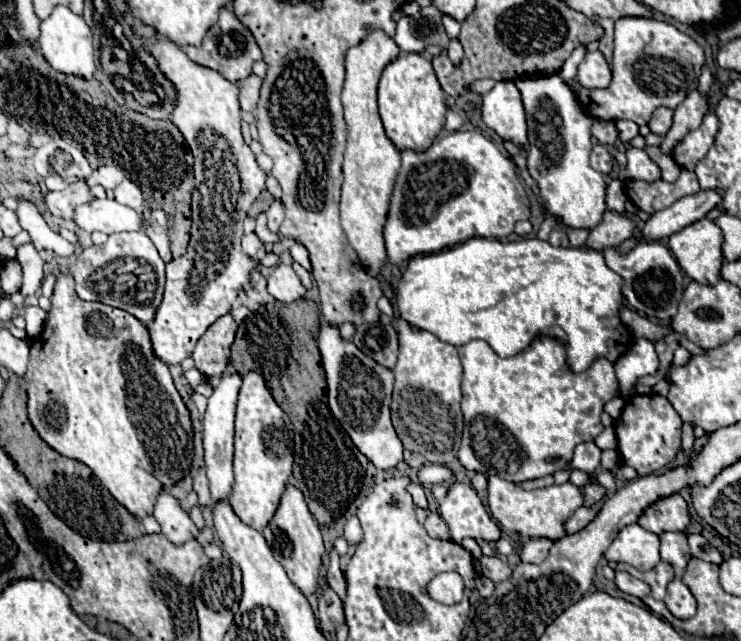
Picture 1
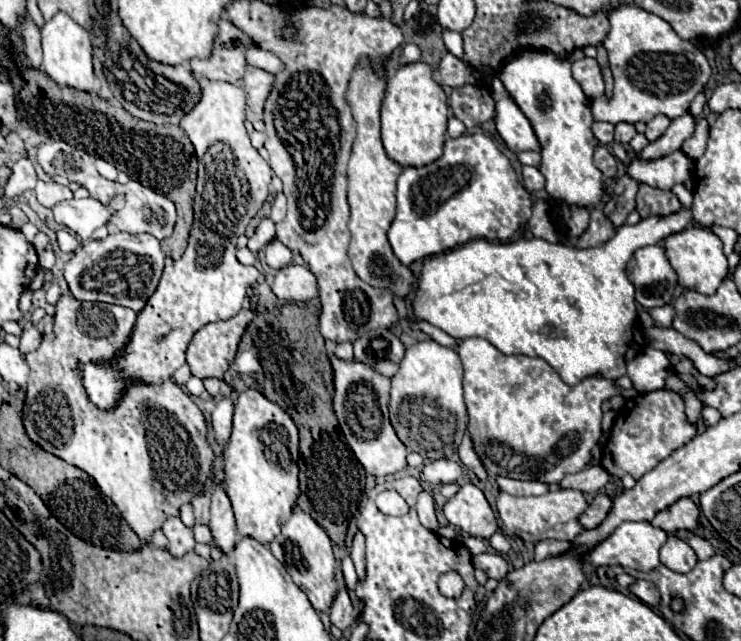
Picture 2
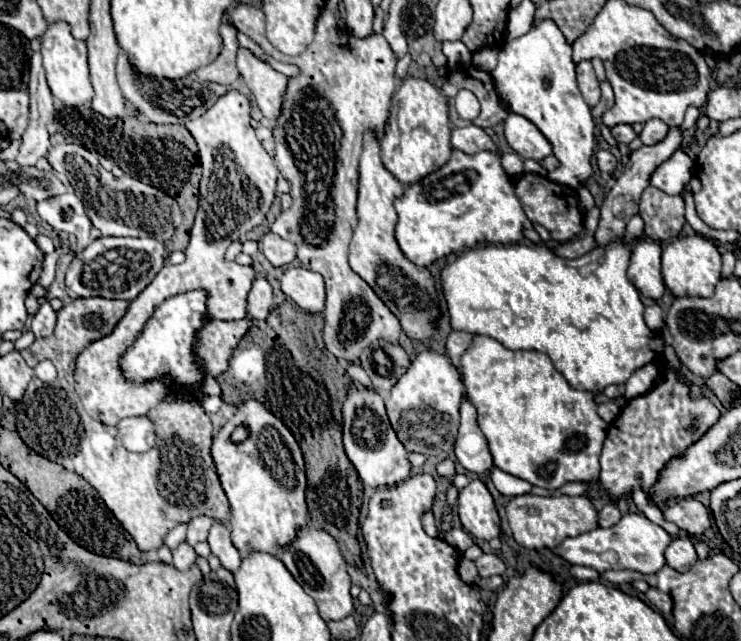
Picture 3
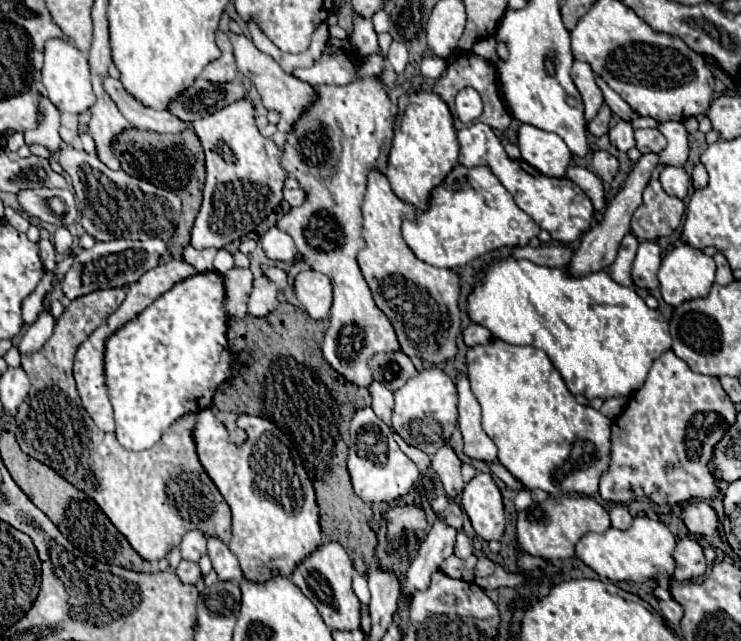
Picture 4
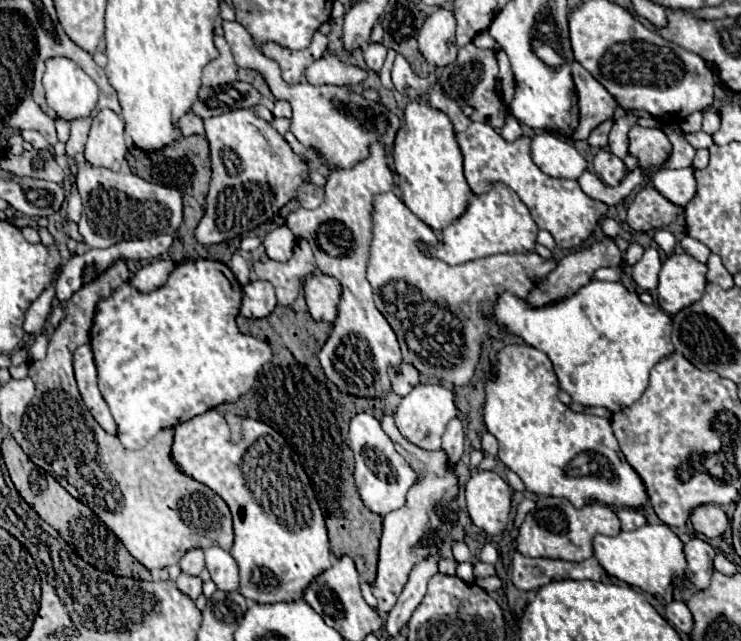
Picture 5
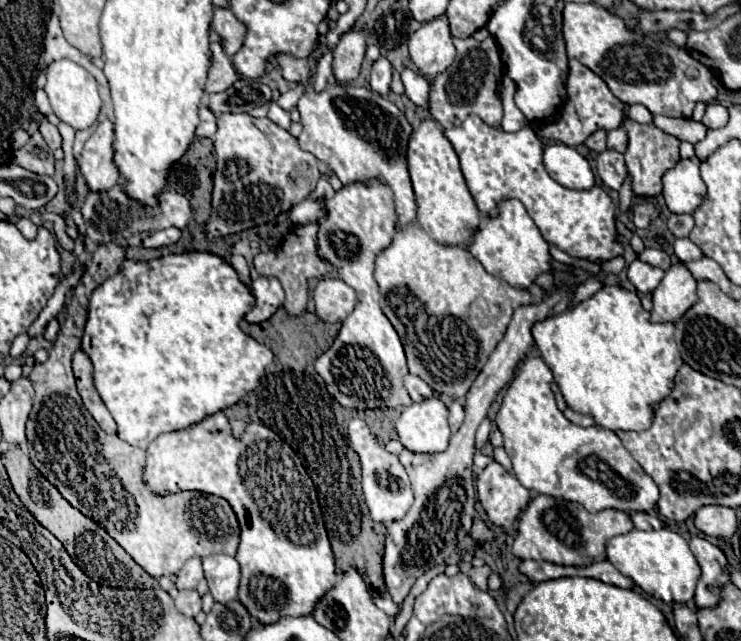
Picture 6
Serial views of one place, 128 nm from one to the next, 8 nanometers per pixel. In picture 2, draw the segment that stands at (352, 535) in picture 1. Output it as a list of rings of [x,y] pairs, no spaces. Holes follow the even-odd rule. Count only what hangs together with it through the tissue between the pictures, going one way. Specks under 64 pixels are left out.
[[[356,530],[352,546],[350,546],[350,556],[352,556],[352,562],[356,566],[358,578],[364,578],[364,542],[366,542],[364,534],[360,530]]]

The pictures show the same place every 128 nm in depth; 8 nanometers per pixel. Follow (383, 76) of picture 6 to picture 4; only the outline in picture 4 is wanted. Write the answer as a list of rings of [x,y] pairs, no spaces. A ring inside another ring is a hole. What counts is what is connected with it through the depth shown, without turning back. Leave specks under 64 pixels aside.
[[[352,12],[352,34],[350,34],[350,42],[354,46],[354,50],[360,56],[368,56],[372,52],[378,52],[378,38],[372,26],[370,18],[364,18],[356,12]]]

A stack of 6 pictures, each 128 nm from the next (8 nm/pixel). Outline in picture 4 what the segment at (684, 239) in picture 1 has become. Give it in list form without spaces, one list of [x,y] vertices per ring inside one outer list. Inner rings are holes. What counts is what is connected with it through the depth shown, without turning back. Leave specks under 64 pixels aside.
[[[680,244],[674,250],[670,250],[660,266],[658,280],[660,280],[660,292],[666,304],[678,306],[684,300],[694,300],[694,298],[704,298],[708,296],[712,284],[714,284],[714,274],[716,274],[716,262],[712,256],[706,256],[702,250],[690,246],[690,244]]]

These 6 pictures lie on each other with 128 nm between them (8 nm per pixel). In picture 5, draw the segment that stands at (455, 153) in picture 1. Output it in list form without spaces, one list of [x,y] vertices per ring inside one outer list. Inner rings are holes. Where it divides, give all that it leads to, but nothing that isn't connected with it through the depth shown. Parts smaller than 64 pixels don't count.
[[[502,182],[492,184],[492,188],[484,194],[470,194],[468,206],[464,214],[444,230],[440,230],[438,244],[418,244],[420,252],[428,258],[438,258],[446,264],[464,264],[470,260],[478,260],[492,254],[506,252],[532,252],[536,244],[538,226],[530,216],[530,210],[522,204],[512,188]],[[504,190],[504,200],[500,196]]]

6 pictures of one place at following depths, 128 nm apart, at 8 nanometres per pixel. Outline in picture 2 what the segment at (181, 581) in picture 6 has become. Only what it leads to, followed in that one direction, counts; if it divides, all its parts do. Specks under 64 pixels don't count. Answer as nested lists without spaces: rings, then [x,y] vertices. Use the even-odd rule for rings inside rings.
[[[202,494],[202,496],[194,498],[194,500],[192,500],[192,506],[194,506],[196,522],[200,522],[200,524],[208,524],[208,518],[210,518],[210,496]]]

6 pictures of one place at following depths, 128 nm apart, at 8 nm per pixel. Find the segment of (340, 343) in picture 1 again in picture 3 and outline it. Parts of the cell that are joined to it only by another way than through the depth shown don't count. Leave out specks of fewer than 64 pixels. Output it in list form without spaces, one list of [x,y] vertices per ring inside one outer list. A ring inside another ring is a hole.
[[[350,386],[342,406],[342,416],[344,416],[342,432],[344,432],[346,456],[356,466],[364,486],[372,486],[372,488],[390,486],[410,476],[412,466],[408,460],[408,452],[404,444],[398,440],[396,432],[392,430],[384,408],[384,398],[376,388]]]

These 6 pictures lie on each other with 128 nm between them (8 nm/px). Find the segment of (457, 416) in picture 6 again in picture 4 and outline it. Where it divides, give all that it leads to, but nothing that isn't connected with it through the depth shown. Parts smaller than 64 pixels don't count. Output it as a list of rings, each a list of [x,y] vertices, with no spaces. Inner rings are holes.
[[[448,446],[440,448],[440,452],[436,452],[432,458],[432,468],[438,474],[440,482],[444,484],[444,492],[446,492],[446,498],[450,502],[456,502],[456,498],[464,490],[460,466],[462,466],[462,462],[458,460],[458,456]]]

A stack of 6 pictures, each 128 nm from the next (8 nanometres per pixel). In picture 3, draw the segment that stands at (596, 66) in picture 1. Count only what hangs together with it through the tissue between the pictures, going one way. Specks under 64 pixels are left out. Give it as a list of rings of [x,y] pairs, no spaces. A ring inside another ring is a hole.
[[[580,62],[576,66],[576,76],[578,76],[578,86],[580,86],[580,92],[586,100],[586,104],[590,108],[594,108],[600,100],[600,82],[594,74],[594,68],[590,62]]]

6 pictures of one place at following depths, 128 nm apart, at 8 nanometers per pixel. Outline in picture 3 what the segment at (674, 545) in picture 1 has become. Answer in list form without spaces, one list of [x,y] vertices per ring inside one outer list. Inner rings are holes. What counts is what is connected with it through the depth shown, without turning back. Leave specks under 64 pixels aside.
[[[674,538],[666,548],[664,556],[666,564],[676,572],[688,572],[688,568],[692,568],[692,564],[698,560],[696,550],[688,538]]]

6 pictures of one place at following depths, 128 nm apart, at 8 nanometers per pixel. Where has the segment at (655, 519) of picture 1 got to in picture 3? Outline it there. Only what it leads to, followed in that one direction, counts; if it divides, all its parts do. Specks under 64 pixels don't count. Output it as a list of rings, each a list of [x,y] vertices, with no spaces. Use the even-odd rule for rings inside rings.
[[[680,498],[670,502],[664,510],[664,518],[692,536],[698,536],[710,528],[710,510],[694,498]]]

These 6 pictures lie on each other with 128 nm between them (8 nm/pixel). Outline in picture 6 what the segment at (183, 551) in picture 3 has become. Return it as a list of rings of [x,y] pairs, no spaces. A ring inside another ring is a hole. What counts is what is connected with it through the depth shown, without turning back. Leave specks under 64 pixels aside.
[[[180,590],[176,598],[176,606],[186,616],[196,616],[202,610],[202,598],[198,590]]]

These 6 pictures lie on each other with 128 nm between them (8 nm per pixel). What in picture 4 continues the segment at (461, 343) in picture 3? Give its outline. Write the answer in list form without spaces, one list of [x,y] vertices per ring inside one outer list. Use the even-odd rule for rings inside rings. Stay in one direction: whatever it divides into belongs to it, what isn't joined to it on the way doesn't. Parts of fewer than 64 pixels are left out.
[[[470,324],[464,332],[462,332],[462,338],[464,338],[464,344],[466,346],[474,346],[474,344],[488,344],[492,340],[492,334],[478,326],[478,324]],[[466,372],[456,374],[456,388],[458,388],[458,424],[464,438],[464,454],[472,460],[482,460],[486,464],[496,460],[496,446],[482,430],[481,407],[474,394],[470,392]]]

